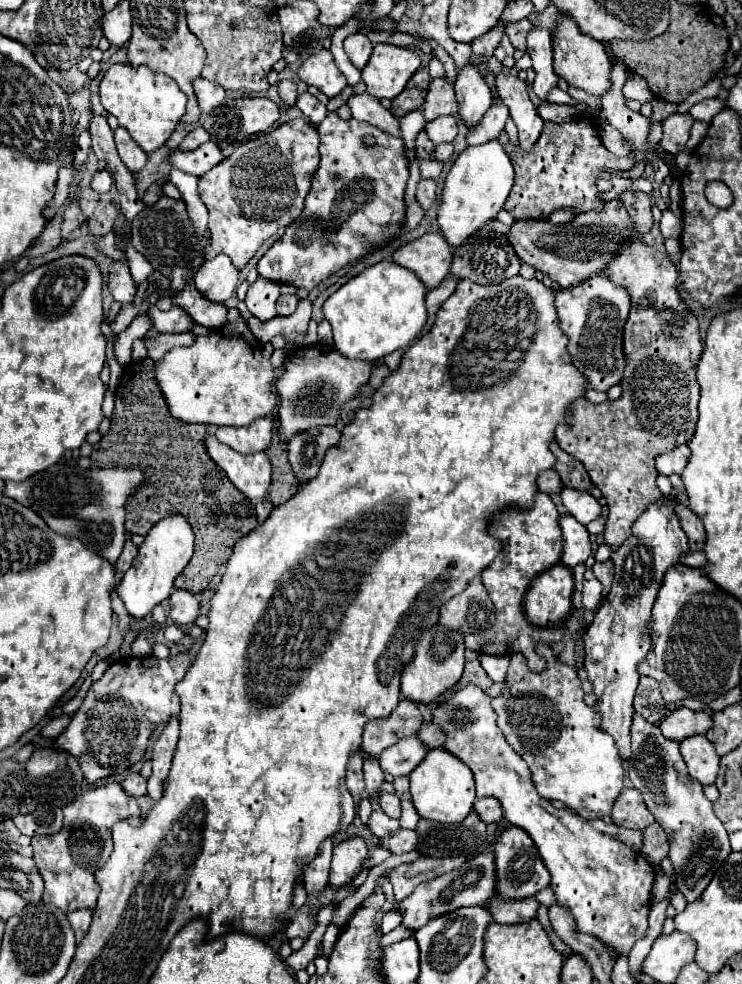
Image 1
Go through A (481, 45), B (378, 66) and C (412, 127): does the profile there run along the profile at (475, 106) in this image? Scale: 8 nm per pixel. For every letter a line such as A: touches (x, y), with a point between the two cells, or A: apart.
A: touches (476, 69)
B: apart
C: apart

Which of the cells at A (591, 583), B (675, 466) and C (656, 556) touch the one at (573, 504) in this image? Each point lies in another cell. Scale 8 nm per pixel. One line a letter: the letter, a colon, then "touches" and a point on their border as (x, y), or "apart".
A: apart
B: apart
C: apart

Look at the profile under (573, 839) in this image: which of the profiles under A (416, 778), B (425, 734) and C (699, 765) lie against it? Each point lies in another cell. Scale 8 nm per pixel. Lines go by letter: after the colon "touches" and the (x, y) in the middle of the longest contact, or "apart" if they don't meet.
A: touches (465, 765)
B: touches (441, 731)
C: apart

